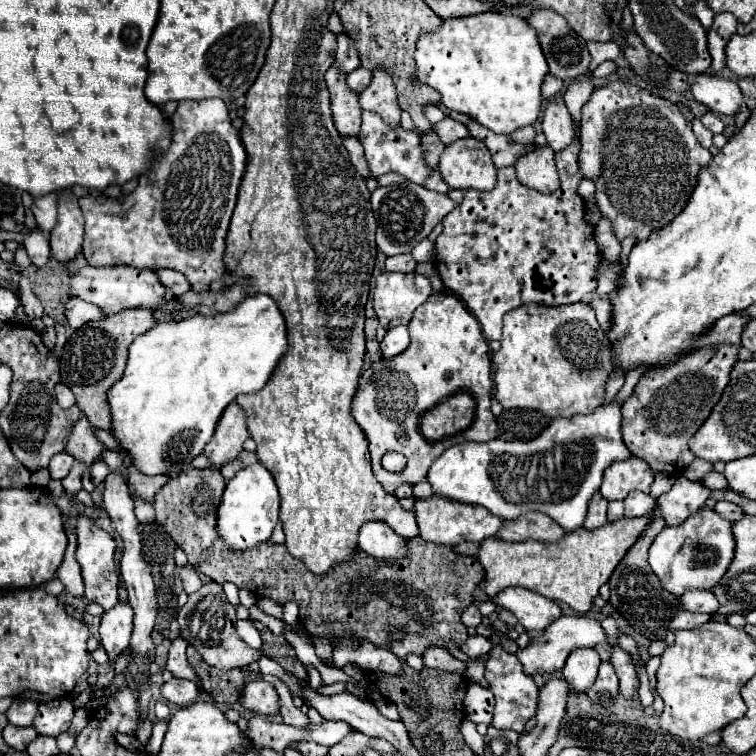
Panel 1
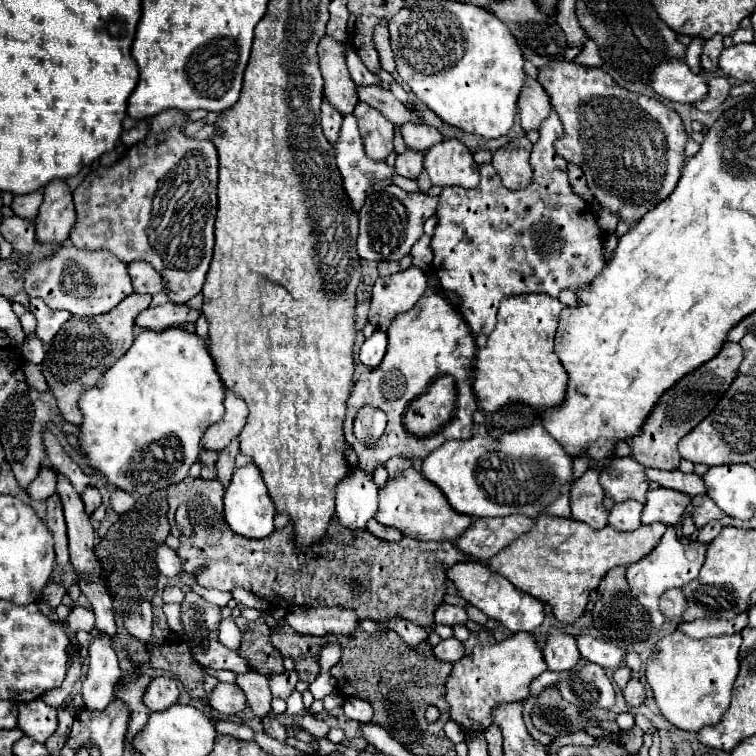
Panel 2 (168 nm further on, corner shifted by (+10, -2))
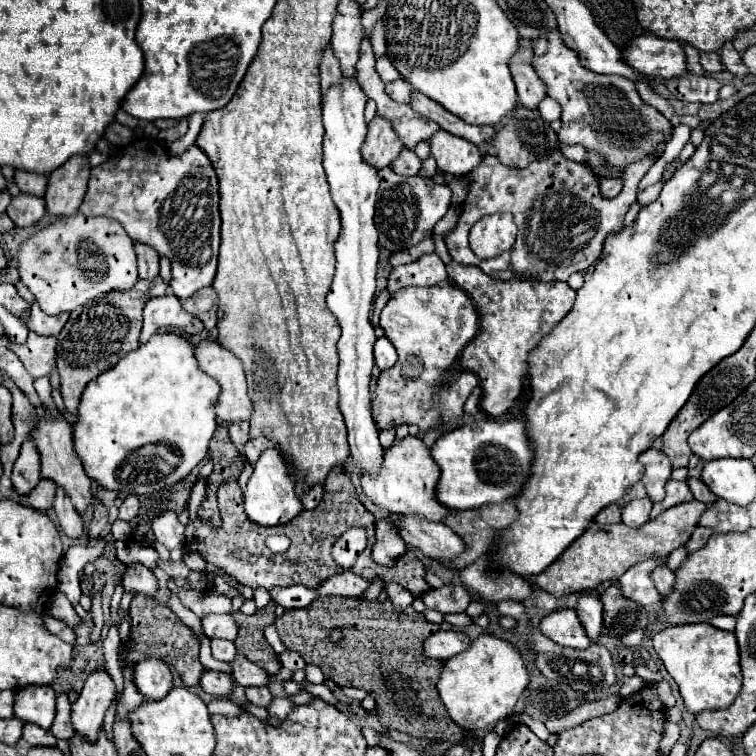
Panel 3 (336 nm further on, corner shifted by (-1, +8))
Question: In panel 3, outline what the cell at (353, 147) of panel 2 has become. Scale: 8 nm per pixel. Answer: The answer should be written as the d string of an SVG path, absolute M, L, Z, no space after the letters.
M343 78L341 84L333 86L323 96L323 126L325 126L325 142L323 142L323 166L327 172L327 180L331 186L333 202L341 212L341 236L335 244L337 254L337 272L327 294L327 306L335 314L341 326L339 338L339 410L347 424L351 462L357 468L359 476L369 474L377 478L383 464L383 446L379 444L379 430L371 418L371 368L373 362L373 344L377 340L373 326L369 322L369 312L375 300L375 272L377 272L377 228L373 222L375 216L375 200L377 200L377 170L375 166L363 162L361 148L367 134L365 122L365 102L367 96L355 80Z

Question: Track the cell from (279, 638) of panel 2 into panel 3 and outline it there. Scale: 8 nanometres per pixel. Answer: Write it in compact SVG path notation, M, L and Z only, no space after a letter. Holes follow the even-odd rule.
M331 596L313 600L305 608L285 610L283 616L277 616L275 628L289 650L299 652L307 664L319 666L337 686L373 692L377 696L377 718L387 730L399 730L425 740L463 740L463 730L451 722L437 694L443 662L423 654L423 642L439 630L439 624L427 622L425 616L413 608L395 610L389 600L379 604L377 600L365 602L363 598ZM331 602L347 602L347 606L335 606ZM333 626L345 630L339 646L327 640Z

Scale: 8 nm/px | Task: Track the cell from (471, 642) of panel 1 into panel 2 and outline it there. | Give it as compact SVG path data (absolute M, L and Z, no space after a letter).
M450 638L450 640L440 640L438 646L434 646L434 656L442 662L456 662L464 656L464 644L456 638Z

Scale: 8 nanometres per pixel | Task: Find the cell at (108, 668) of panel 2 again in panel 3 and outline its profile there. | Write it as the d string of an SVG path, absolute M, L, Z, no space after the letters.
M103 666L93 670L87 676L83 692L79 694L77 702L71 706L71 722L75 732L95 742L97 730L103 724L103 716L111 706L115 692L115 682L107 674L107 670Z

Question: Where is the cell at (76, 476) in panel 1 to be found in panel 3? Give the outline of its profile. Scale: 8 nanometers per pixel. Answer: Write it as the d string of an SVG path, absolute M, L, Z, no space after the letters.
M57 488L57 496L55 496L55 504L53 504L55 512L57 512L57 520L61 524L61 530L65 532L65 536L77 540L83 536L83 520L77 514L77 510L73 508L69 496L63 492L63 488Z

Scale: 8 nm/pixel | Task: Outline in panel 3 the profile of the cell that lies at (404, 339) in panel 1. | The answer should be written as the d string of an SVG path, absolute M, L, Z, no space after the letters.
M387 336L379 338L375 342L375 364L381 370L387 370L395 364L395 360L397 360L397 352L395 352L395 346L391 344L391 340Z

